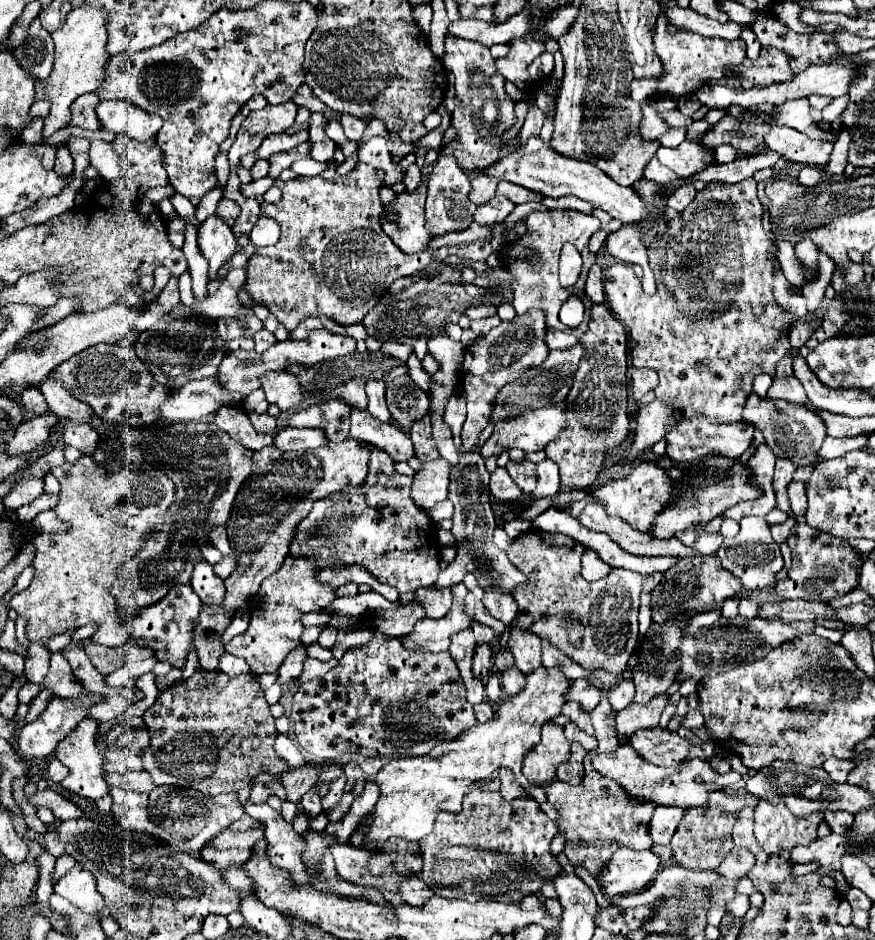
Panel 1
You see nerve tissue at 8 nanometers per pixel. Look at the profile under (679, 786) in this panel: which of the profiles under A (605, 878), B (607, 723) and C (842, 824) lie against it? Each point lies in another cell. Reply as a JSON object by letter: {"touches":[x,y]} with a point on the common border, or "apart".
{"A":"apart","B":{"touches":[609,752]},"C":"apart"}

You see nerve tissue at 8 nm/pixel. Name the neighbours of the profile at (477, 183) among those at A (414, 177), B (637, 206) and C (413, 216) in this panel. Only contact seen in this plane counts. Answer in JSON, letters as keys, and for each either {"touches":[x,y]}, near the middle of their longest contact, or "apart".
{"A":"apart","B":{"touches":[489,176]},"C":"apart"}

